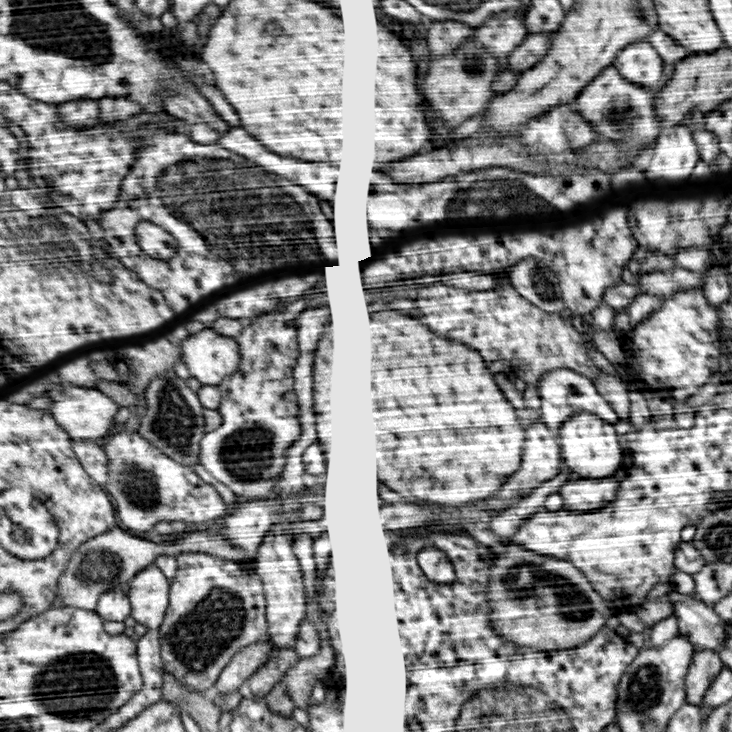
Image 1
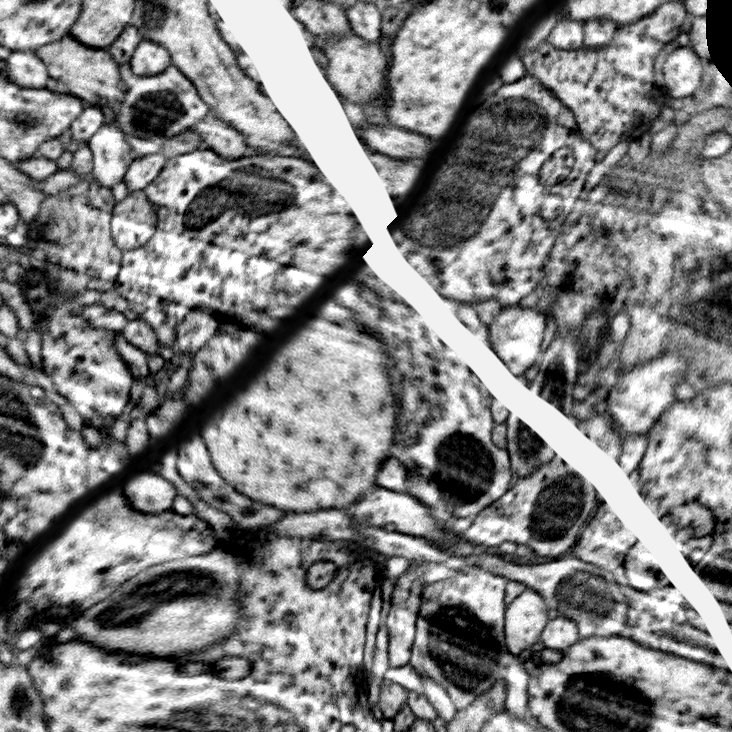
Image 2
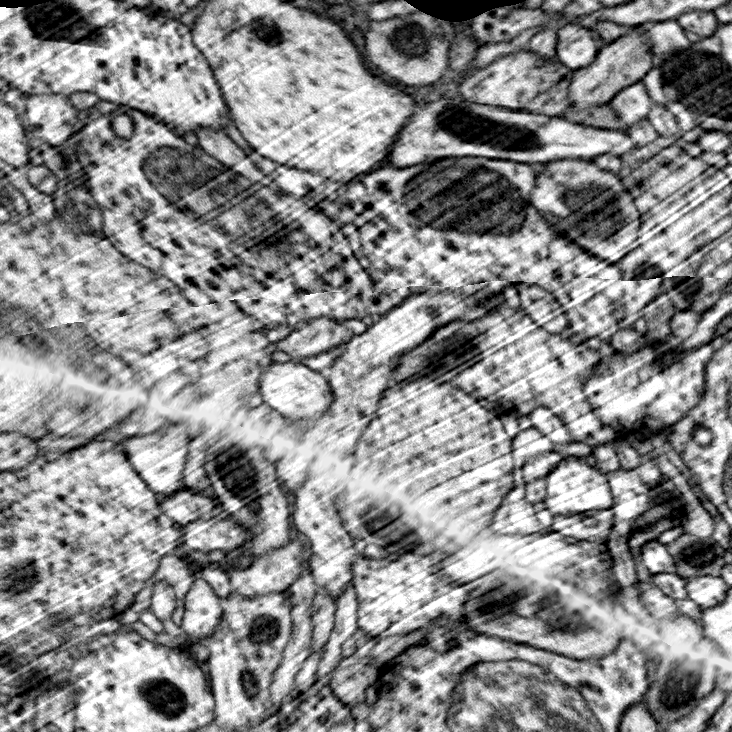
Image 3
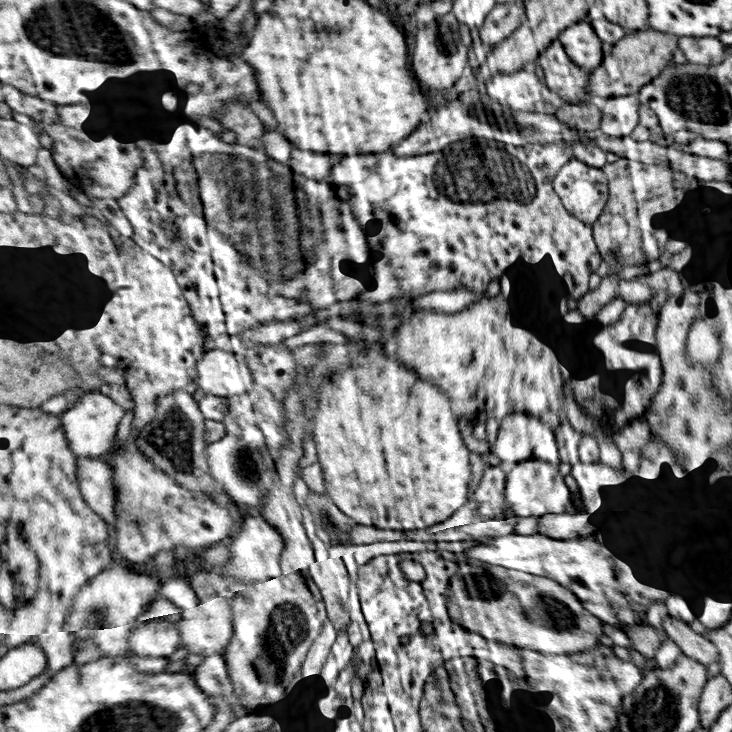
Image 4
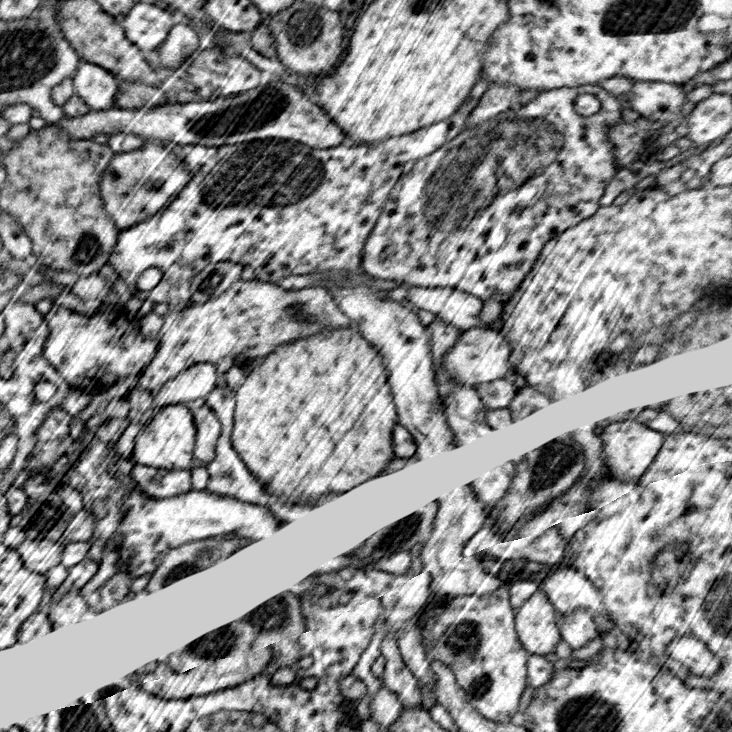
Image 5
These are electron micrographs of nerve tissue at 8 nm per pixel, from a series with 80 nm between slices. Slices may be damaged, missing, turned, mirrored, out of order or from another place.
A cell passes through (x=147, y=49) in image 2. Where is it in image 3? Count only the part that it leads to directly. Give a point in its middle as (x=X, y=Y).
(x=577, y=50)

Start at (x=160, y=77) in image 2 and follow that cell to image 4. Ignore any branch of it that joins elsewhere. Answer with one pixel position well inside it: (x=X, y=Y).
(x=556, y=70)

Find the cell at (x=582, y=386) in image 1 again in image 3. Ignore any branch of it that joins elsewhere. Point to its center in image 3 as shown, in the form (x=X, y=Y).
(x=547, y=421)

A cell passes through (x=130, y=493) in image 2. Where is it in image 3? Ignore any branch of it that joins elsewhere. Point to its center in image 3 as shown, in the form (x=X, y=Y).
(x=592, y=527)

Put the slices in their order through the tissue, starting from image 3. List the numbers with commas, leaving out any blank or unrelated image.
3, 5, 4, 1, 2

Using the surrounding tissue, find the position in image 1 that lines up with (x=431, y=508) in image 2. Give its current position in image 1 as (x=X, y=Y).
(x=274, y=490)

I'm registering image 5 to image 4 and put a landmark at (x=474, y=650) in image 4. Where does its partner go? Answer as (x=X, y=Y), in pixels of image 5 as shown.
(x=228, y=705)

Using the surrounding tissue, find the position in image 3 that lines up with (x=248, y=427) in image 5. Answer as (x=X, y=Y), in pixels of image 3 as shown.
(x=494, y=470)

